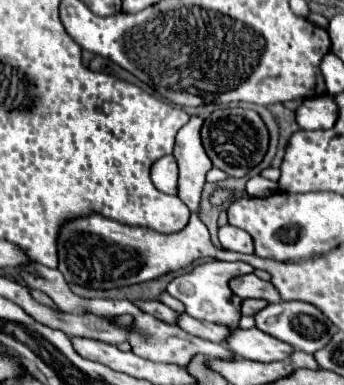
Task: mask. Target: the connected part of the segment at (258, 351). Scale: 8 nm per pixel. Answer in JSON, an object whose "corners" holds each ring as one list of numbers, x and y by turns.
{"corners":[[258,328,230,330,230,336,226,338,226,348,238,358,242,356,242,358,260,360,260,362,288,360,292,354,292,348,286,342,280,342]]}

